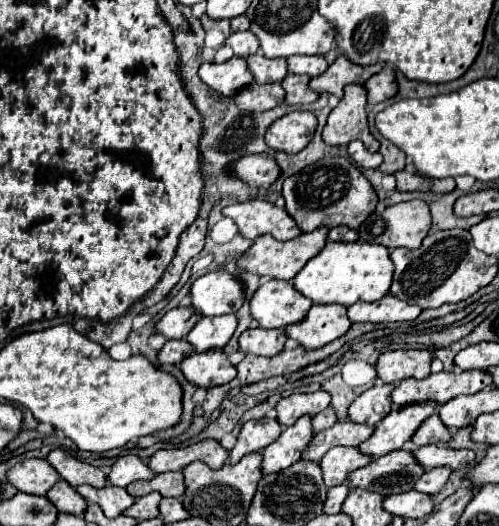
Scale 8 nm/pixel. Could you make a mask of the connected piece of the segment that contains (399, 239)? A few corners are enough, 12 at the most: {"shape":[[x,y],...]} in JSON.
{"shape":[[412,200],[376,212],[358,228],[362,242],[416,250],[432,218]]}

